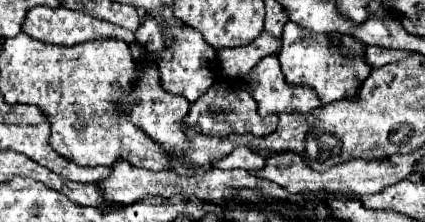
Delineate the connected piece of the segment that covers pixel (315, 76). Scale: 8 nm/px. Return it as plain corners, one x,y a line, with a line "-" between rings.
293,22
285,24
281,40
283,40
283,48
279,52
279,62
281,62
281,70
287,78
287,82
295,84
295,86
297,84
311,86
323,104
351,98
359,90
361,82
371,72
371,66
361,58
361,50
365,46
351,36
341,36
341,42
345,42
343,46
355,54
353,58
349,58
349,56
345,58
339,48
333,48
329,44
329,34
315,34
311,30
305,30
305,28
293,24

